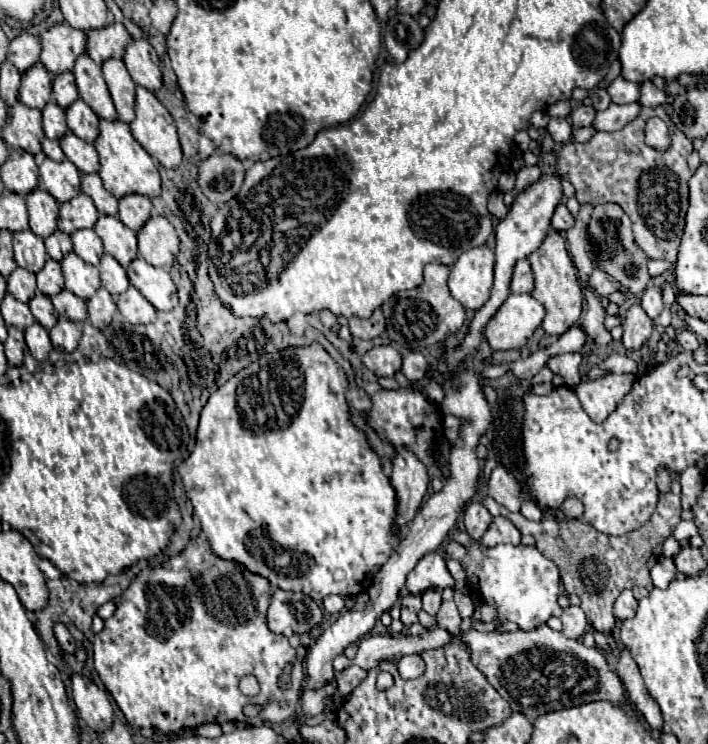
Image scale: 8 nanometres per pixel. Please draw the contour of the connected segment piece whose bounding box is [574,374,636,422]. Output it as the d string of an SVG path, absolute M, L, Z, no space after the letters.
M606 374L604 378L578 384L574 392L588 416L594 422L604 422L616 410L616 404L624 398L624 394L632 388L634 380L634 374Z

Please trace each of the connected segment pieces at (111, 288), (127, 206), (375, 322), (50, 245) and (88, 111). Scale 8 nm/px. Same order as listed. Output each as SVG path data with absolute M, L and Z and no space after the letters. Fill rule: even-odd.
M104 254L102 260L100 260L100 278L102 278L102 286L112 296L124 294L128 290L128 286L130 286L126 270L108 254Z
M130 194L130 196L124 196L118 200L120 204L120 212L118 212L118 218L134 232L138 232L146 220L152 216L152 202L150 198L146 196L140 196L140 194Z
M374 310L370 318L350 318L350 332L362 340L372 340L384 332L382 310Z
M56 230L52 236L48 236L48 238L44 240L44 244L46 244L48 256L54 258L54 260L58 260L58 262L60 262L68 252L72 252L70 236L64 234L64 232L60 232L60 230Z
M76 100L66 110L66 124L80 140L88 144L94 144L98 138L98 116L84 100Z

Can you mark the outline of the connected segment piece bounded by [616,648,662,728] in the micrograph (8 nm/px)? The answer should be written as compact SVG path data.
M624 648L622 654L620 654L620 662L618 662L618 668L616 668L624 688L626 688L626 694L630 696L630 700L634 702L634 706L638 708L638 712L642 712L644 720L648 722L650 728L662 728L662 714L660 714L660 708L658 704L650 698L646 686L644 686L644 680L640 676L640 670L634 662L634 658L628 654L628 650Z

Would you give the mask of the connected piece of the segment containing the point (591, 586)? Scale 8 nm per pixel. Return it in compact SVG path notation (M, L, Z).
M672 492L660 494L656 512L642 528L614 538L598 532L588 522L580 522L580 520L532 522L532 520L526 520L522 514L508 512L494 498L486 498L482 500L482 504L490 510L492 516L506 516L522 530L522 534L532 534L536 538L536 548L558 564L566 590L574 592L582 600L580 608L586 612L586 618L592 624L592 628L604 634L612 632L616 624L616 618L612 614L612 604L622 590L634 588L634 586L652 588L650 568L658 562L658 556L662 556L662 544L668 536L672 536L682 514L680 496Z

